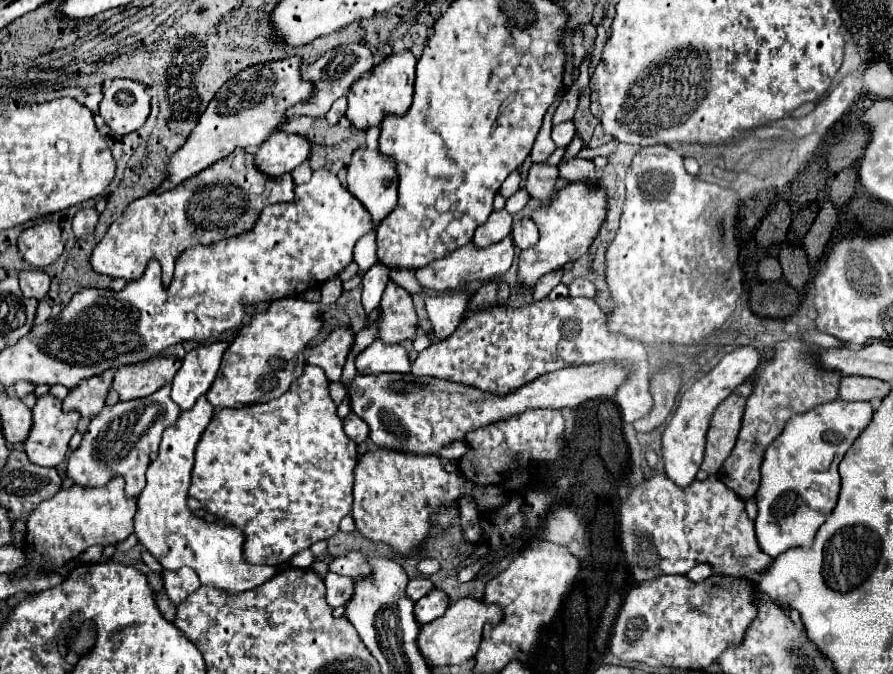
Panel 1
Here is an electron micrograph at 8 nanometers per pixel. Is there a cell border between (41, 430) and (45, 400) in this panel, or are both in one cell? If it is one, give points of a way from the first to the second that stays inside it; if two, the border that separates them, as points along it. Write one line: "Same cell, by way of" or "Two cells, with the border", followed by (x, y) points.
Same cell, by way of (37, 419)

